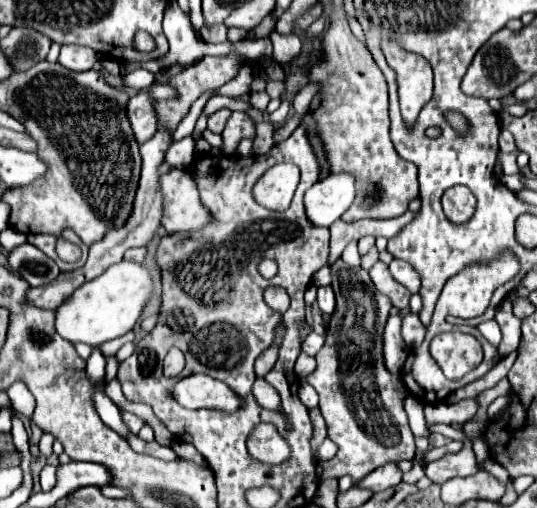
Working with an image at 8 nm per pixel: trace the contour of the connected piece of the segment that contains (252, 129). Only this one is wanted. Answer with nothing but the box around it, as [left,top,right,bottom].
[222,111,256,155]

